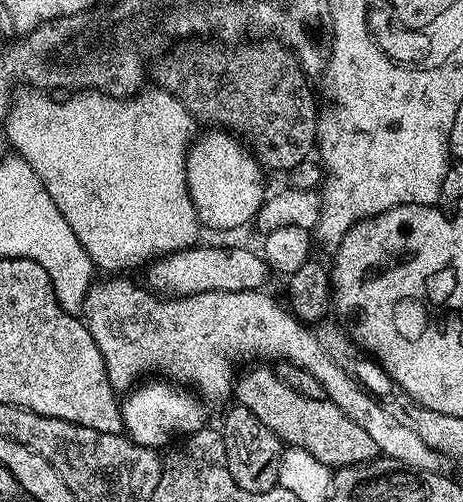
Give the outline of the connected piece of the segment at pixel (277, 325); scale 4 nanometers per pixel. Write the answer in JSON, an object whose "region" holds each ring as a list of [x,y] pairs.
{"region":[[[111,275],[108,281],[96,280],[83,304],[85,324],[93,335],[93,343],[97,343],[97,351],[101,351],[101,359],[105,359],[105,371],[109,375],[109,383],[116,391],[130,391],[136,388],[148,375],[162,375],[183,387],[190,387],[204,402],[223,401],[230,398],[237,380],[235,361],[251,361],[247,363],[275,363],[291,361],[299,368],[313,375],[320,381],[326,393],[326,400],[332,401],[357,427],[365,427],[365,432],[377,443],[380,454],[400,461],[409,469],[431,471],[441,461],[440,454],[430,449],[421,438],[409,427],[404,427],[381,407],[371,394],[363,390],[358,381],[345,375],[329,355],[325,355],[325,347],[316,339],[314,332],[306,324],[300,323],[286,308],[283,309],[267,294],[257,289],[230,293],[225,290],[213,290],[208,293],[172,296],[164,299],[154,292],[148,291],[142,284],[130,281],[127,275]]]}

